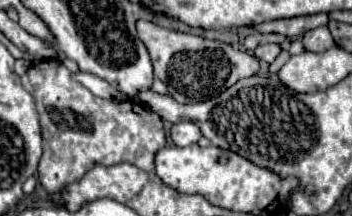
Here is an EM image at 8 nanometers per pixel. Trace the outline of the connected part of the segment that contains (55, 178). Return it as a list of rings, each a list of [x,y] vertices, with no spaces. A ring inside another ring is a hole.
[[[56,59],[40,61],[22,75],[22,85],[32,93],[40,113],[44,155],[38,179],[46,191],[54,193],[82,179],[94,165],[132,163],[142,171],[154,171],[154,153],[166,145],[160,115],[136,101],[108,101],[90,93],[70,77],[70,71]]]

